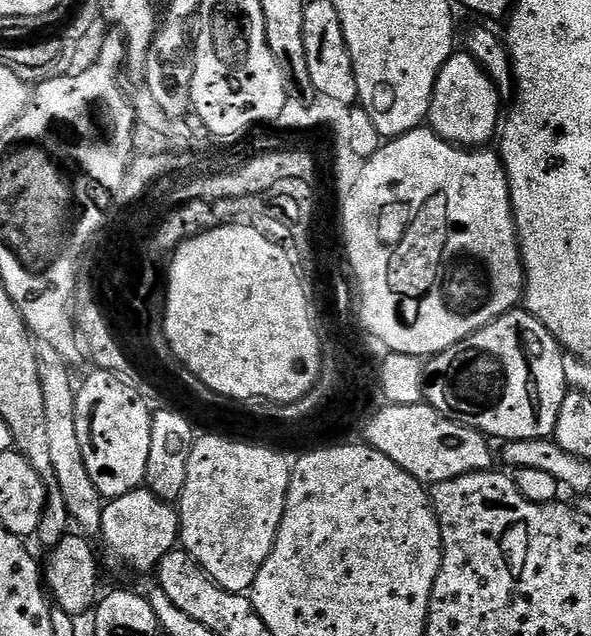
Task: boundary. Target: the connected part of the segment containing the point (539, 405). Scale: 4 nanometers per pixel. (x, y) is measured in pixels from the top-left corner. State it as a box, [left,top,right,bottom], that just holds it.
[423,308,569,440]

